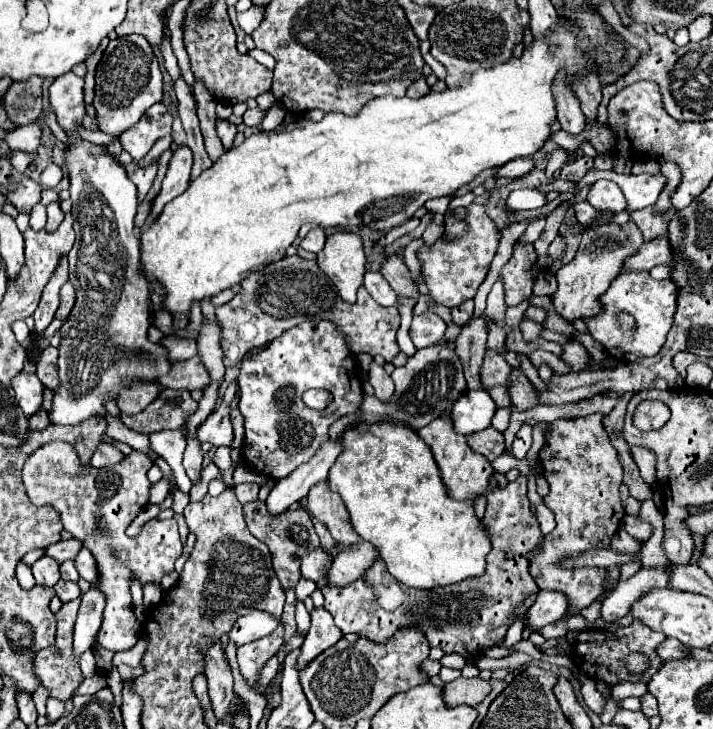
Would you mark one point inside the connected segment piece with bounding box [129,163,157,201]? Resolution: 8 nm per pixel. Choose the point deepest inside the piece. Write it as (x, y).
(143, 177)

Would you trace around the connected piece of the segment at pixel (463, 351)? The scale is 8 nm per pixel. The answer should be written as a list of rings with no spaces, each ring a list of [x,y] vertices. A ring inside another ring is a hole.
[[[483,313],[483,315],[471,319],[465,327],[461,327],[459,337],[455,339],[455,353],[463,365],[467,389],[481,389],[477,371],[481,369],[481,363],[483,363],[489,323],[495,323],[495,319],[491,319]]]

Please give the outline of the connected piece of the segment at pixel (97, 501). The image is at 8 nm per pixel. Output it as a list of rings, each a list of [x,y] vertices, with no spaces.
[[[51,441],[39,447],[23,467],[23,485],[31,503],[55,507],[61,513],[65,531],[83,541],[97,561],[97,587],[101,587],[101,591],[107,595],[103,625],[99,629],[97,641],[101,647],[111,651],[131,649],[141,635],[141,625],[129,607],[131,577],[137,577],[141,583],[161,583],[161,577],[173,571],[173,563],[183,549],[174,519],[150,520],[135,539],[125,535],[129,523],[149,503],[151,483],[147,479],[147,471],[151,465],[153,461],[147,455],[131,451],[115,465],[93,469],[77,459],[76,451],[69,443]]]

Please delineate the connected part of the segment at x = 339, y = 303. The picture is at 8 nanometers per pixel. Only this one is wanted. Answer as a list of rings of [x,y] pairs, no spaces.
[[[297,255],[283,257],[267,265],[265,269],[249,275],[241,283],[241,291],[225,305],[215,309],[217,321],[223,327],[223,353],[225,367],[239,365],[249,349],[263,347],[277,339],[283,331],[295,327],[305,319],[331,321],[349,341],[351,353],[369,353],[371,357],[381,355],[385,361],[393,361],[399,353],[395,333],[399,329],[399,313],[395,307],[381,307],[373,297],[359,287],[359,297],[355,305],[345,303],[329,277],[317,267],[315,261],[301,259]]]

